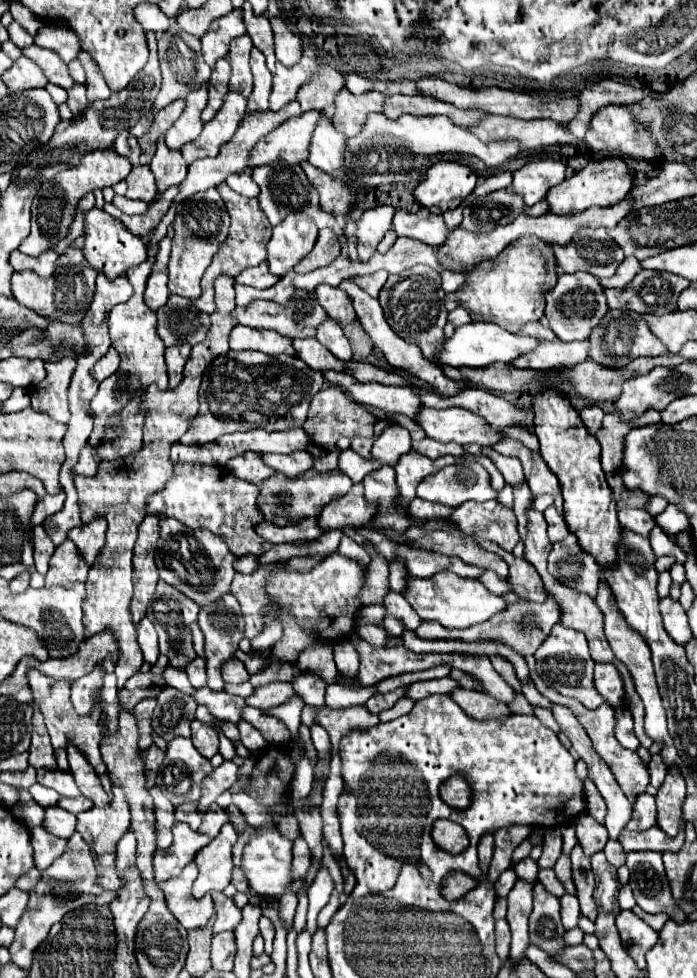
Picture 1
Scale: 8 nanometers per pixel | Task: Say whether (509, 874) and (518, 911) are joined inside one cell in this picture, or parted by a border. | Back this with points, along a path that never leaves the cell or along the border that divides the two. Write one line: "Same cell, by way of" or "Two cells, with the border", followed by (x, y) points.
Two cells, with the border (506, 897), (509, 895), (509, 892), (513, 889), (513, 886), (515, 885), (515, 882), (518, 880), (518, 878)

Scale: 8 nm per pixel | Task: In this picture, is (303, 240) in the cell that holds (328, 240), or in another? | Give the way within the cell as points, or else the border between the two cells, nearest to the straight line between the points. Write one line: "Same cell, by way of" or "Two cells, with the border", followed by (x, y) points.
Two cells, with the border (294, 271), (301, 263), (301, 260), (313, 250), (315, 242), (318, 240), (319, 229)

